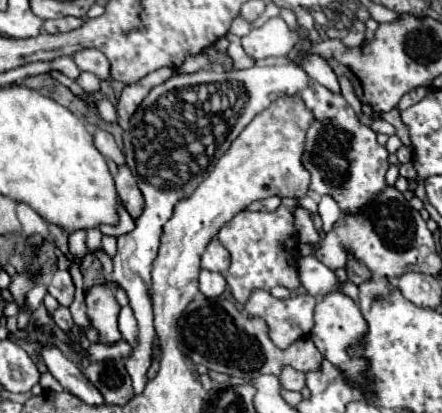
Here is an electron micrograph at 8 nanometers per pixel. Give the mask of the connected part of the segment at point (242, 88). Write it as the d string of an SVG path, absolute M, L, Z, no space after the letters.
M255 64L255 66L251 66L251 68L245 68L245 70L231 70L231 72L201 70L201 72L195 72L195 74L175 74L175 76L169 78L167 82L163 82L161 86L155 86L155 88L147 94L147 98L141 102L141 106L137 108L137 112L131 116L129 128L123 132L123 150L125 150L127 166L129 166L129 170L135 174L137 184L139 184L139 190L143 192L143 198L145 198L145 210L143 210L143 214L135 220L135 230L117 238L117 254L115 254L115 258L113 258L115 270L113 270L113 274L111 274L111 280L115 280L115 282L127 292L129 304L131 304L131 308L133 308L133 312L135 312L135 318L137 318L137 324L139 324L139 346L133 348L133 354L131 354L129 358L123 360L123 362L125 362L125 368L127 368L131 380L133 380L133 392L135 392L135 394L141 394L141 392L143 392L143 388L145 388L145 384L147 384L147 376L145 376L145 374L147 374L147 368L151 366L151 342L153 342L153 338L155 338L155 328L153 328L153 306L151 306L151 264L153 264L153 260L155 260L155 256L157 256L157 250L159 250L159 244L161 244L159 240L161 240L163 224L171 218L173 208L175 208L175 202L181 200L181 196L183 196L181 190L183 190L183 186L187 184L187 180L183 182L183 178L179 178L179 176L209 176L209 172L215 168L217 160L229 150L231 142L241 134L241 130L243 130L243 128L245 128L245 126L247 126L261 110L265 110L265 108L267 108L271 102L275 102L279 96L299 94L301 90L307 88L307 84L309 84L309 78L307 78L305 70L303 70L301 66L297 66L297 64L281 64L281 66L259 66L259 64Z

